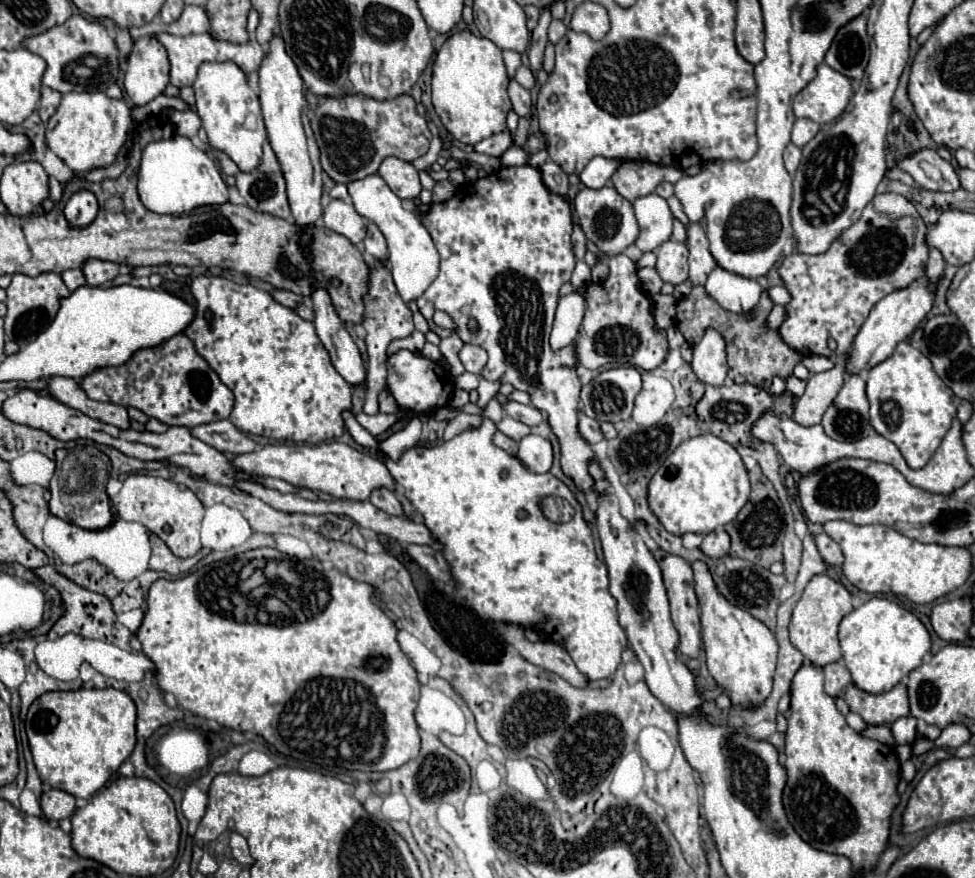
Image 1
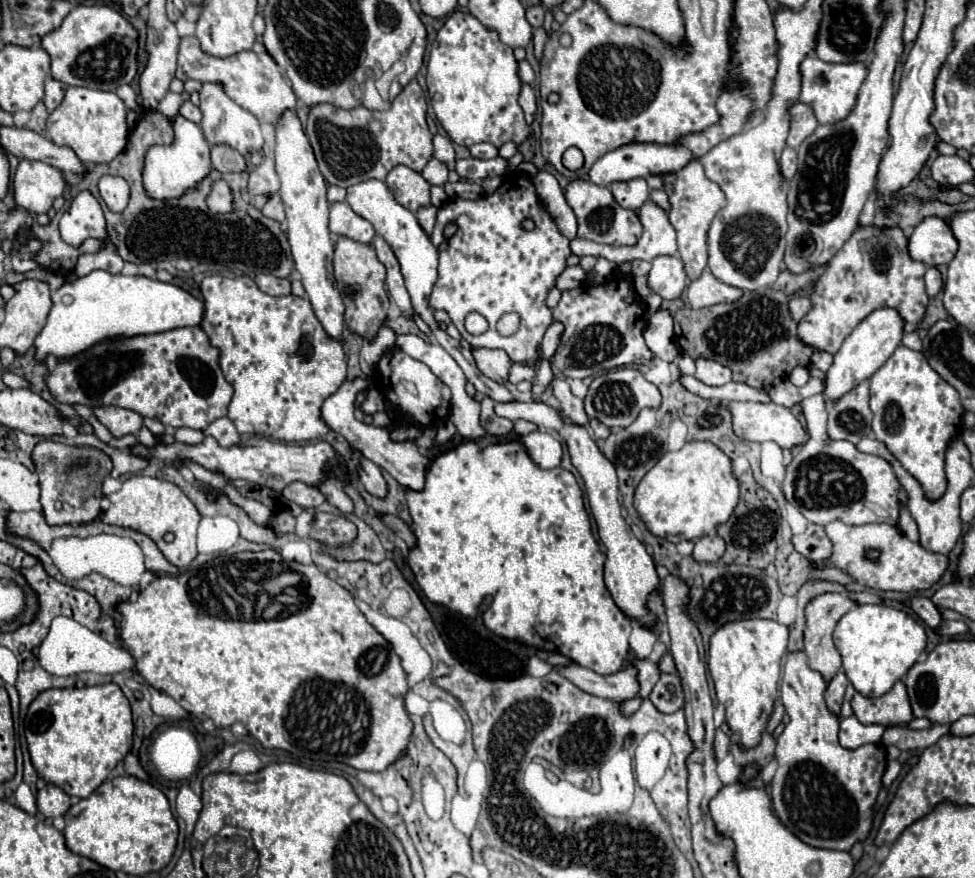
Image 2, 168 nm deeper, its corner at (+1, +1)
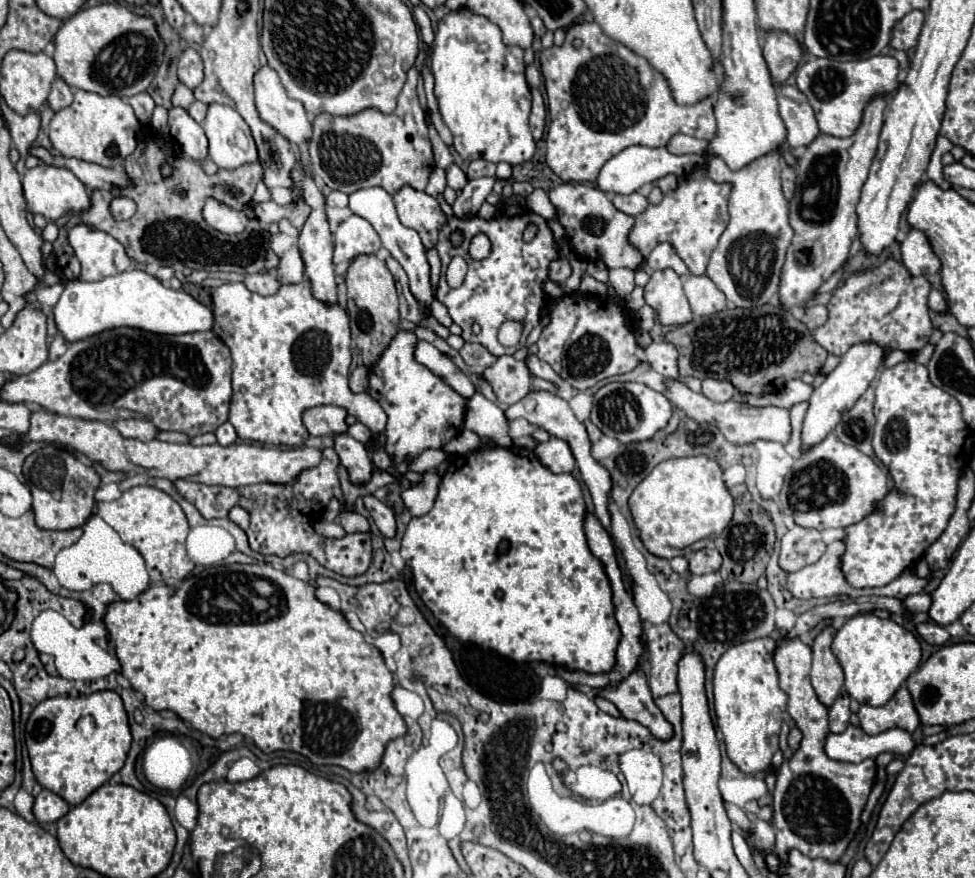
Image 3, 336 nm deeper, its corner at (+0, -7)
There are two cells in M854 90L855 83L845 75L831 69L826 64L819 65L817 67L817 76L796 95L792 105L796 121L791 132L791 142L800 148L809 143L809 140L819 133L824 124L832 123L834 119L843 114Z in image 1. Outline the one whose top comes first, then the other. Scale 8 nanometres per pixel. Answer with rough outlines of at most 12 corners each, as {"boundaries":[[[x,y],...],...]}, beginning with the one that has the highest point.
{"boundaries":[[[826,64],[796,95],[793,114],[822,126],[855,83]],[[796,118],[791,142],[802,148],[819,133],[816,121]]]}

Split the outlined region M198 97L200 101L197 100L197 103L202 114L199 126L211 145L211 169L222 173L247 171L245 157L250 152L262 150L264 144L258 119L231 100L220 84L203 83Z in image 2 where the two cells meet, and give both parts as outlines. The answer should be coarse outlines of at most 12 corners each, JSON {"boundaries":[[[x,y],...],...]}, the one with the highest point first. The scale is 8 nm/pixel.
{"boundaries":[[[203,83],[199,126],[209,145],[262,150],[258,119]],[[211,145],[211,169],[247,171],[245,157],[228,145]]]}

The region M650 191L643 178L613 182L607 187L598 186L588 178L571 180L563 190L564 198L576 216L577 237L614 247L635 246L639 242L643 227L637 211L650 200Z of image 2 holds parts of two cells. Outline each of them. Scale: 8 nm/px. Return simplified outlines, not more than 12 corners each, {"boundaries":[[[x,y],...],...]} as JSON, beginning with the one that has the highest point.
{"boundaries":[[[587,178],[563,192],[577,237],[635,246],[643,227],[608,187]],[[643,178],[613,182],[607,187],[616,202],[639,211],[650,200]]]}

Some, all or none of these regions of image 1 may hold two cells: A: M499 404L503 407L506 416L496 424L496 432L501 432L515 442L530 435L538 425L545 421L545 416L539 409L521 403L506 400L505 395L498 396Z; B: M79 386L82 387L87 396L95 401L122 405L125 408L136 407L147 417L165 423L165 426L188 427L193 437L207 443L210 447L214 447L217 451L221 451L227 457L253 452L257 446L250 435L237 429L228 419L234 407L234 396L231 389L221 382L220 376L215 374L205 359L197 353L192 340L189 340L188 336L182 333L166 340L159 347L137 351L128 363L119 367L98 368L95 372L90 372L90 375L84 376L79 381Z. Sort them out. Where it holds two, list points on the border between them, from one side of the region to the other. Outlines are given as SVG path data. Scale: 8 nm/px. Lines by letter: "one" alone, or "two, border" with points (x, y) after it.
A: two, border (506, 416), (511, 416), (527, 424), (533, 430)
B: two, border (227, 418), (198, 424), (190, 428)

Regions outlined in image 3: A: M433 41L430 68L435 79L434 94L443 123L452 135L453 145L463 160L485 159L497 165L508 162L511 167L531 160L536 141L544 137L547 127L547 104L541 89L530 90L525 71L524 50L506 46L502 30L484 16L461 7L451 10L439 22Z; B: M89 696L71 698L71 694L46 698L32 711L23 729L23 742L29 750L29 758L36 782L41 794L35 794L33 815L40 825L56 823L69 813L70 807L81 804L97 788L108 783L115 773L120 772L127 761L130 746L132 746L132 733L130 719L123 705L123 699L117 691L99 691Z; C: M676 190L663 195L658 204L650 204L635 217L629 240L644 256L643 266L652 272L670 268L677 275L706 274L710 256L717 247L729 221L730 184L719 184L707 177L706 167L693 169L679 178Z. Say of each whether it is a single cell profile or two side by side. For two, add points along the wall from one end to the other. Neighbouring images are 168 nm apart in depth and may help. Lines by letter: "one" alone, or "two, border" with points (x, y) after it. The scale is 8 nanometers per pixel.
A: two, border (530, 90), (531, 104), (528, 113), (528, 124), (531, 134), (536, 140)
B: two, border (39, 788), (50, 789), (57, 793), (70, 806)
C: two, border (645, 257), (659, 242), (666, 241), (680, 257), (690, 274)

